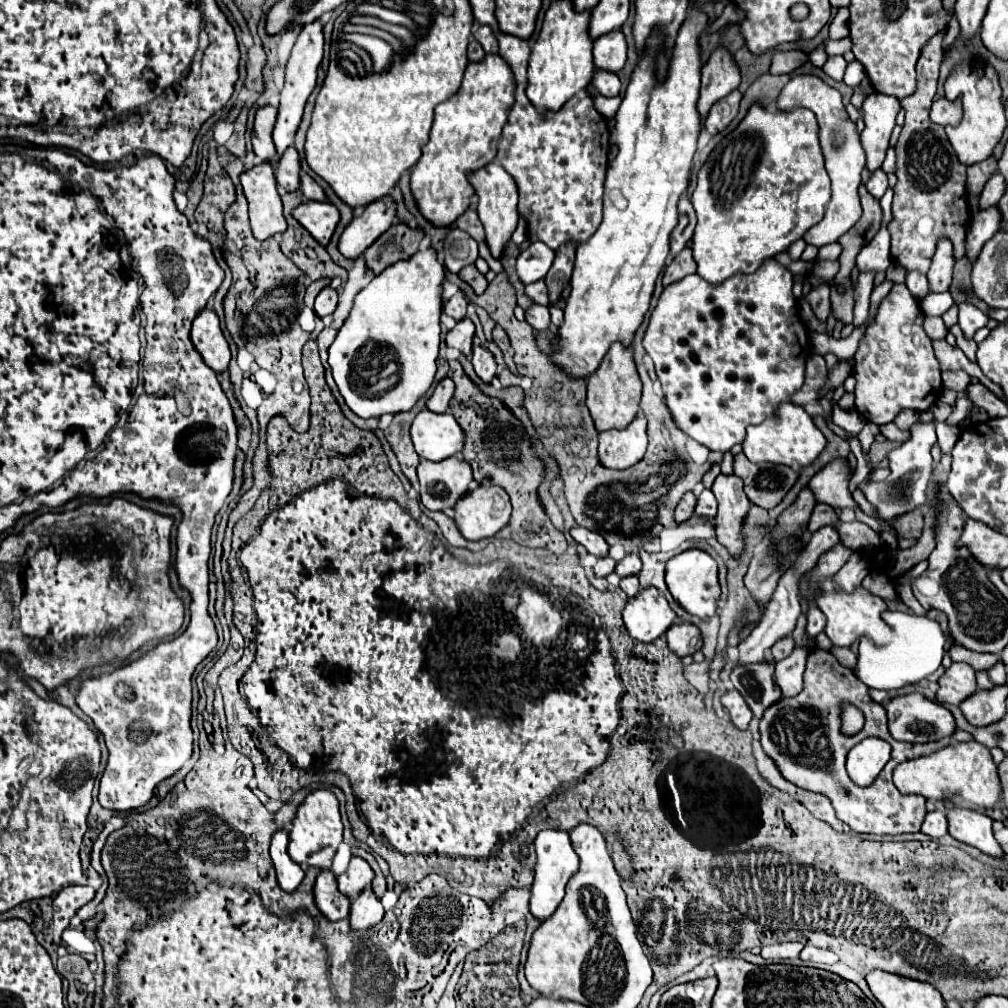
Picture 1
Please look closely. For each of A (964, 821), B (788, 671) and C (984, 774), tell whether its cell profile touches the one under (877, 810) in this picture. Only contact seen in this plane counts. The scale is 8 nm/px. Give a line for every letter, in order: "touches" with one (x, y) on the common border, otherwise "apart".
A: apart
B: touches (802, 678)
C: touches (911, 759)

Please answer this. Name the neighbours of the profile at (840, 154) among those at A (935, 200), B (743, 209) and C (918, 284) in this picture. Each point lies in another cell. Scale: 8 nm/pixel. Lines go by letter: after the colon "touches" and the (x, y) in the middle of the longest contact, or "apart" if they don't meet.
A: apart
B: touches (822, 157)
C: apart

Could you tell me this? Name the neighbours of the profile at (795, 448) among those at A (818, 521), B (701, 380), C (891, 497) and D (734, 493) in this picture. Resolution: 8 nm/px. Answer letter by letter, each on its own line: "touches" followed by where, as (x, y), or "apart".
A: apart
B: touches (762, 421)
C: apart
D: apart

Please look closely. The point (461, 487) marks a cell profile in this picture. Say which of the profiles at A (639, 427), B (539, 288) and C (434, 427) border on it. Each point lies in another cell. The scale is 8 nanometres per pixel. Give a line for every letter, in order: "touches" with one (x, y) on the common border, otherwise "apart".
A: apart
B: apart
C: touches (441, 459)

